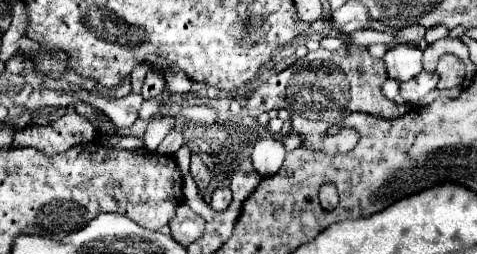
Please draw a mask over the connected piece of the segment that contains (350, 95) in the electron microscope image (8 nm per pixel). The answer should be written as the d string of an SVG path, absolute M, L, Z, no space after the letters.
M344 44L334 51L319 48L308 52L306 57L298 59L292 67L284 69L282 73L272 75L264 85L256 87L246 99L245 105L248 114L256 118L271 110L288 109L292 119L292 131L304 137L304 147L322 149L320 141L324 139L326 131L332 125L342 123L354 111L362 111L382 119L396 119L410 109L408 103L398 105L382 97L380 85L386 77L388 75L383 59L372 57L366 47Z

